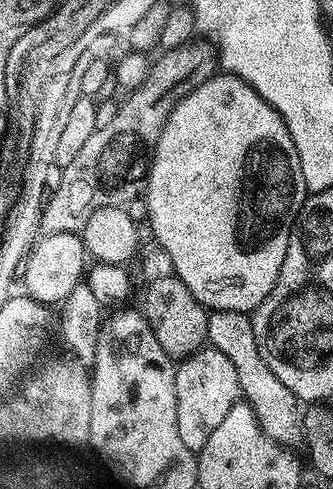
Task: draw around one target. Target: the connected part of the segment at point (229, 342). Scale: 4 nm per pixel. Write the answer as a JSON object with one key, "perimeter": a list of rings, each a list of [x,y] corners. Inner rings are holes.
{"perimeter":[[[212,310],[208,319],[208,342],[225,353],[235,366],[241,394],[252,405],[260,428],[281,446],[300,446],[304,442],[304,410],[301,401],[271,372],[270,366],[259,353],[252,318],[246,312]]]}

